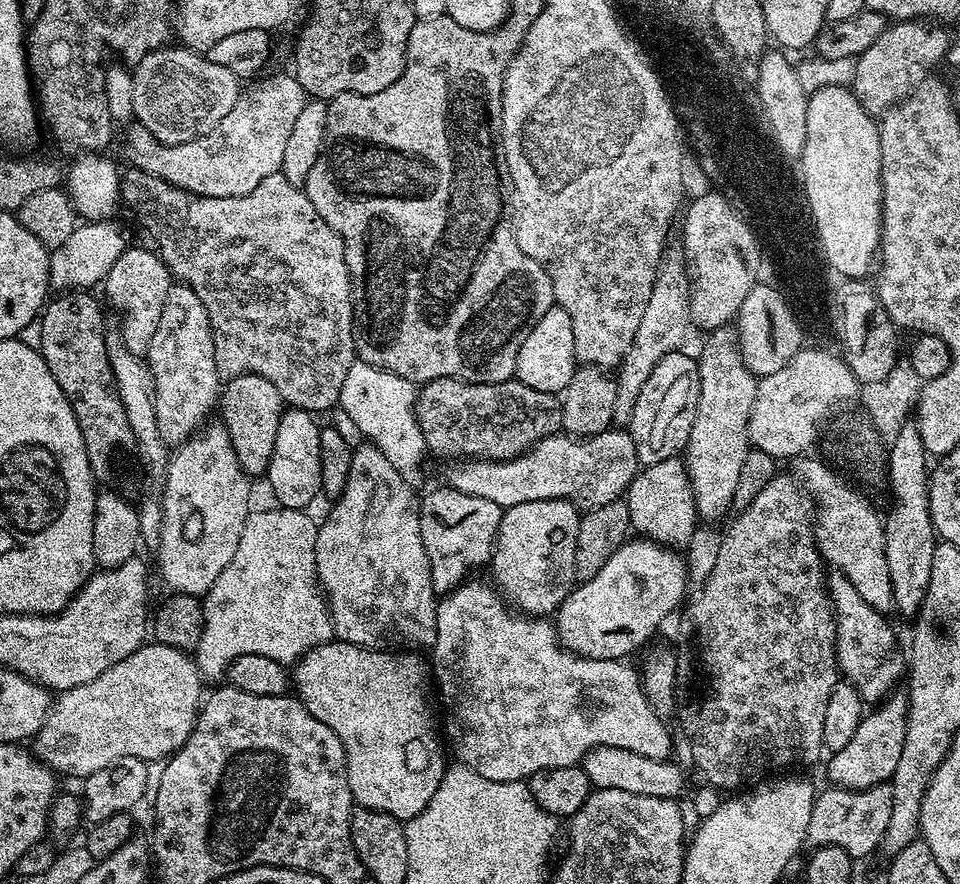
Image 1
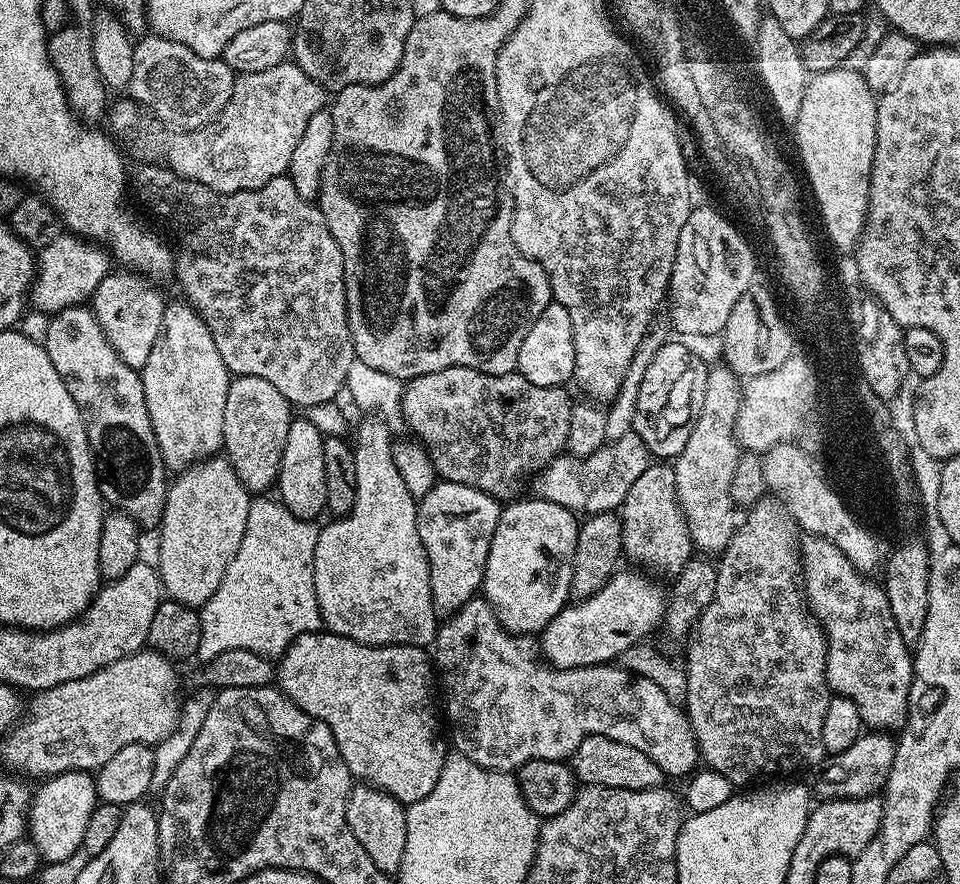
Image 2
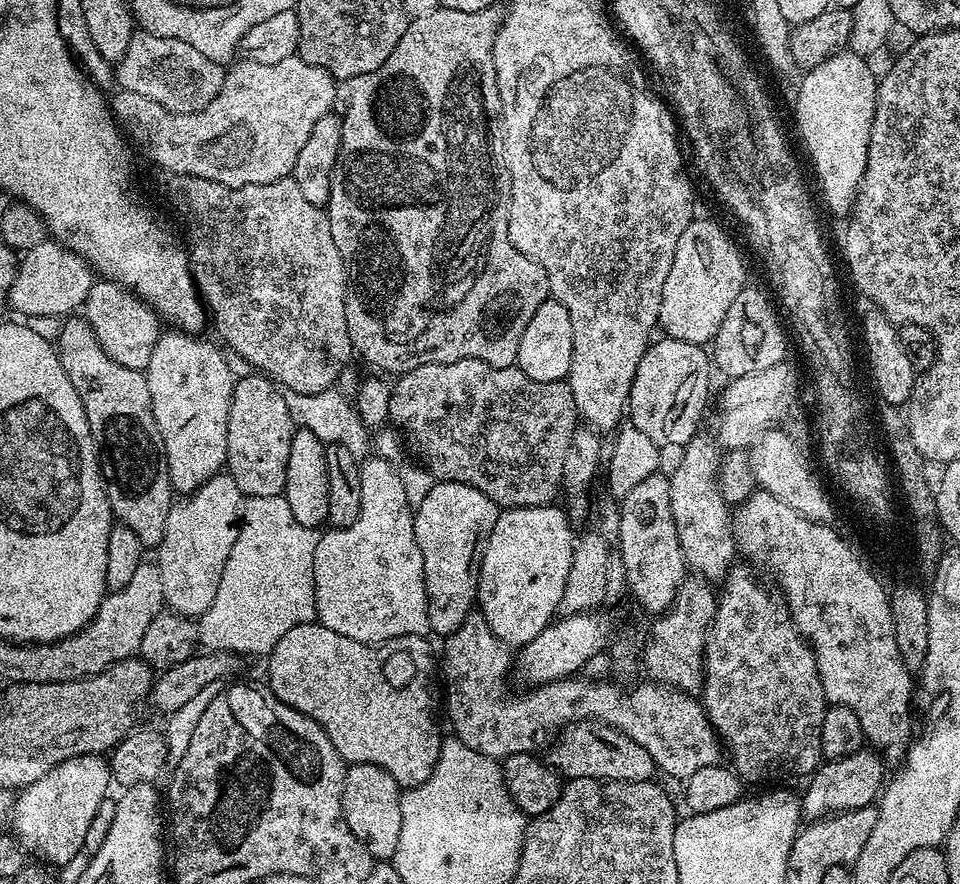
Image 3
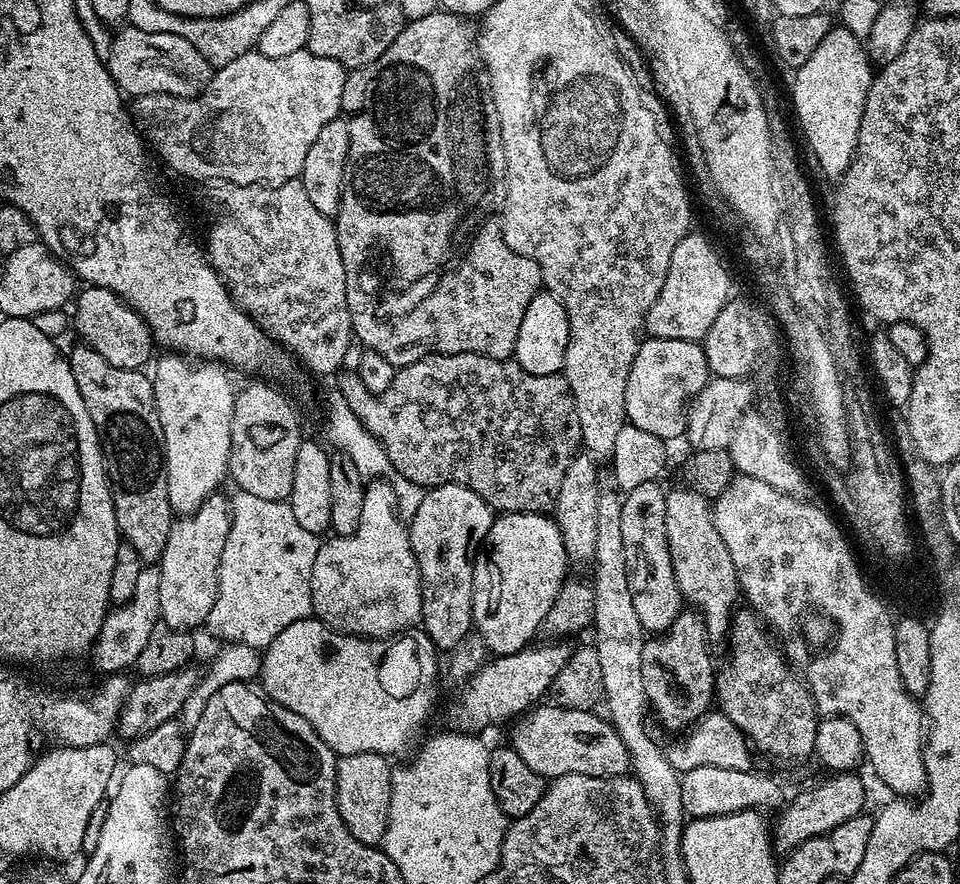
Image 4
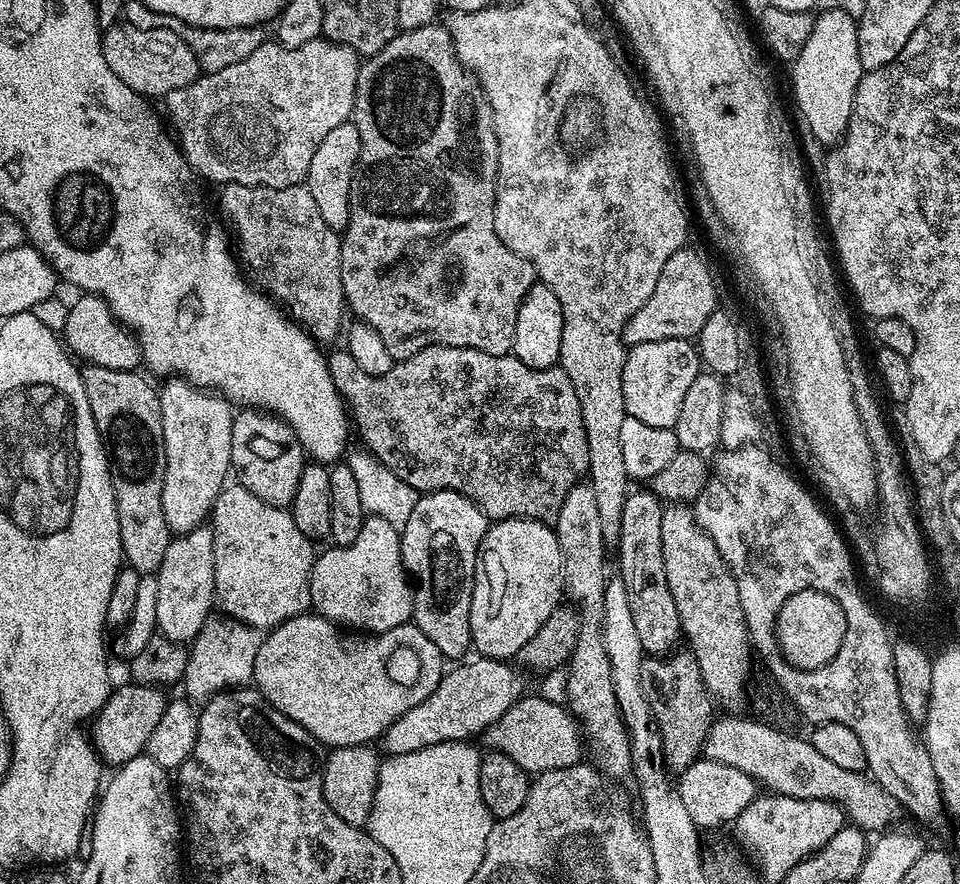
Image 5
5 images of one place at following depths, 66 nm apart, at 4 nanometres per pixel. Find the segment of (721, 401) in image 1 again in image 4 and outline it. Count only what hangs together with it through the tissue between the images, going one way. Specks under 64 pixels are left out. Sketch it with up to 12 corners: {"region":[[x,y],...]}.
{"region":[[666,495],[674,578],[723,641],[737,611],[734,558],[709,497]]}

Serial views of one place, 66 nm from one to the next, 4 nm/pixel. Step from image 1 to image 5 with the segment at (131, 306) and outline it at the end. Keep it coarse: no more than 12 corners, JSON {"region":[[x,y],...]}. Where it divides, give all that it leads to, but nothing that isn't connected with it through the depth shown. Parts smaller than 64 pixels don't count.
{"region":[[77,295],[69,353],[106,370],[139,369],[140,344],[101,296]]}

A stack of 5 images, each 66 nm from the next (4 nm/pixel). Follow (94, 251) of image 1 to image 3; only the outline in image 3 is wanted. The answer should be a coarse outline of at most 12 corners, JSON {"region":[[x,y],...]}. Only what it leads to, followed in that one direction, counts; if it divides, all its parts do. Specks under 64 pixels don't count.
{"region":[[49,238],[19,257],[11,311],[83,309],[91,264]]}

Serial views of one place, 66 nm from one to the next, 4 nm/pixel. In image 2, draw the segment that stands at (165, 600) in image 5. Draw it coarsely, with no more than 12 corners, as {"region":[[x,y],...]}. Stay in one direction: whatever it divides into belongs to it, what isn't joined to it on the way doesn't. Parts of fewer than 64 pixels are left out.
{"region":[[223,455],[168,485],[167,599],[197,610],[242,546],[250,493]]}

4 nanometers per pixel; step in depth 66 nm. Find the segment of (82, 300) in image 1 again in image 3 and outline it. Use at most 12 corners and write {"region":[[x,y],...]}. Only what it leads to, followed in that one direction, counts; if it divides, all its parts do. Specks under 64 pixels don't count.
{"region":[[80,314],[54,347],[119,523],[155,549],[174,493],[148,377]]}

